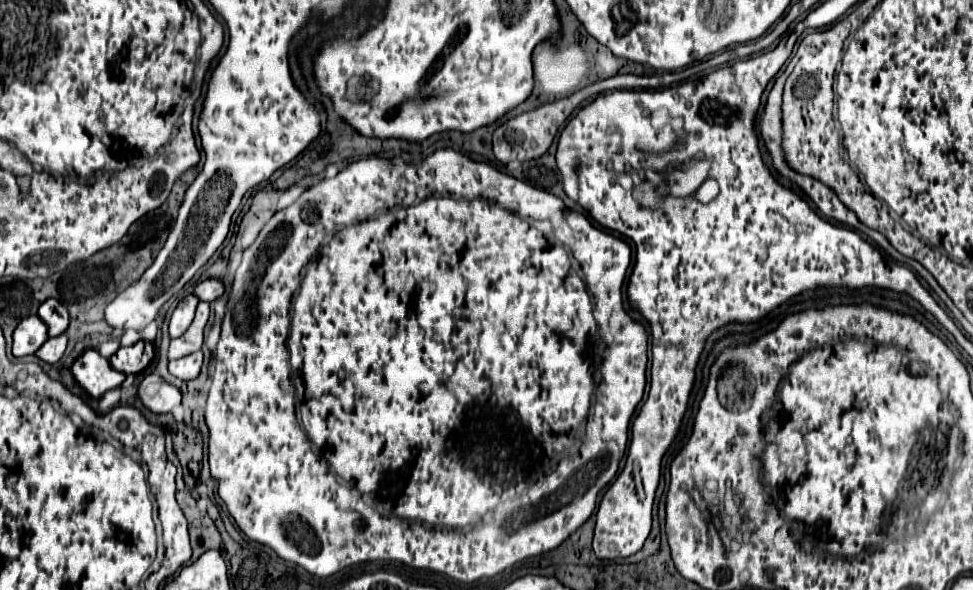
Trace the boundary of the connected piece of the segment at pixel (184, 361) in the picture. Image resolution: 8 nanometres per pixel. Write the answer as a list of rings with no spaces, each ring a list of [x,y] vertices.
[[[194,352],[184,358],[170,360],[168,370],[172,376],[176,376],[180,380],[194,380],[200,374],[200,366],[202,366],[202,352]]]

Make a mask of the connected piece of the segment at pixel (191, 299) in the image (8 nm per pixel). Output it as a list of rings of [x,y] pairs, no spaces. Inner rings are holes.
[[[186,296],[184,300],[180,300],[180,304],[176,306],[176,310],[170,316],[170,324],[168,324],[168,332],[170,338],[178,338],[182,332],[188,330],[190,322],[194,320],[194,312],[196,312],[196,304],[198,298],[196,296]]]

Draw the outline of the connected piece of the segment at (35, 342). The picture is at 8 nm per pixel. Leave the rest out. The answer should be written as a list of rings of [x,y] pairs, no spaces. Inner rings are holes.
[[[38,316],[24,318],[16,330],[14,330],[14,344],[12,344],[12,354],[16,358],[34,354],[44,342],[48,340],[48,328]]]

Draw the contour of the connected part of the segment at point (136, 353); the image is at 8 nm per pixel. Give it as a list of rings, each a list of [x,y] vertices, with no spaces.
[[[138,342],[128,348],[118,348],[118,352],[110,358],[110,366],[122,374],[138,374],[142,372],[154,358],[152,344]]]

